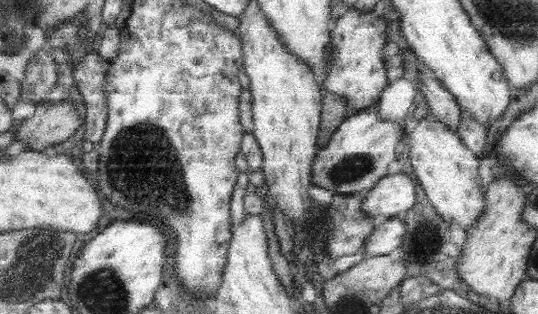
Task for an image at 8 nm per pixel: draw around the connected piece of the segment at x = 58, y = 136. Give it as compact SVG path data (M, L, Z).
M71 100L59 103L45 101L37 105L33 117L18 124L16 133L27 150L44 152L49 145L68 142L83 126L84 120Z

